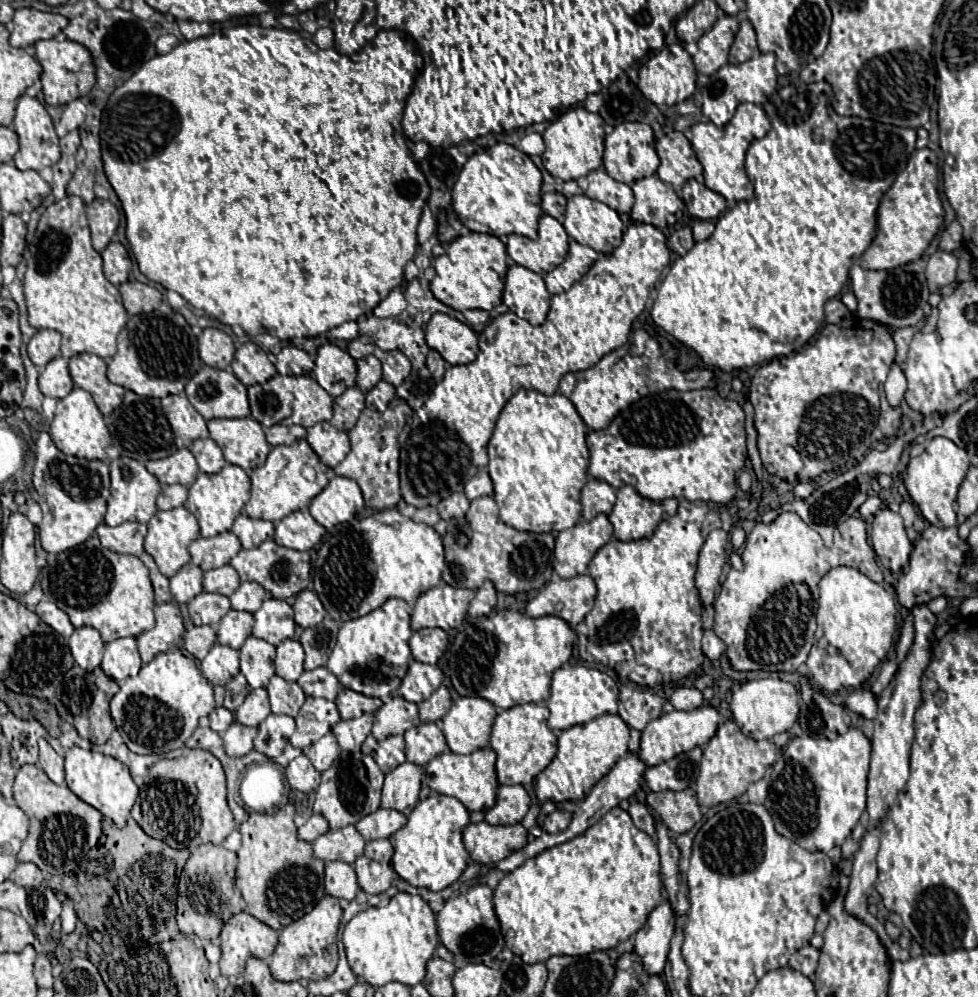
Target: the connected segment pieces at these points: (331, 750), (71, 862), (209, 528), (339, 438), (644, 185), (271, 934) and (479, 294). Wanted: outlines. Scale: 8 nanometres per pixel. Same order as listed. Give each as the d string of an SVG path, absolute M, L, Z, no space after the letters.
M328 732L328 734L324 734L318 742L314 742L314 744L308 746L308 748L304 748L304 754L310 758L312 766L314 766L318 772L324 772L324 770L328 770L330 764L338 758L340 746L338 746L334 734Z
M34 764L20 766L14 780L14 800L30 818L28 838L18 852L18 860L36 864L46 878L70 872L96 846L102 834L102 814L72 794L68 786L50 782L46 772Z
M228 464L218 474L200 472L196 482L188 488L188 500L186 500L184 508L190 510L196 516L202 536L216 536L220 532L230 530L234 518L242 512L248 498L250 498L250 478L248 478L248 474L240 466Z
M318 422L316 426L308 428L306 440L312 446L312 450L318 454L320 462L326 464L328 468L334 468L350 452L350 442L346 432L338 432L330 422Z
M648 176L642 180L636 180L632 184L632 192L634 192L634 206L632 206L632 218L636 222L644 222L644 224L652 224L656 228L670 228L672 224L676 224L682 214L684 214L684 202L676 196L674 188L665 182L662 182L658 176Z
M246 912L234 914L226 922L220 938L220 972L226 978L242 974L244 964L250 956L256 956L260 960L270 958L278 944L278 932Z
M476 232L458 236L448 244L442 256L434 258L432 266L436 268L436 278L430 282L430 290L434 298L438 298L442 304L458 312L464 312L470 308L490 312L498 304L502 304L508 256L506 256L506 246L496 236L476 234Z

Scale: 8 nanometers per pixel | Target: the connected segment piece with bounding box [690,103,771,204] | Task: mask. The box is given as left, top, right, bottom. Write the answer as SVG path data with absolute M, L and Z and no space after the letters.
M742 103L724 128L712 122L698 122L690 128L692 150L704 168L704 184L722 194L730 204L754 198L754 188L744 172L744 154L751 141L764 137L771 129L771 122L764 109L756 104Z

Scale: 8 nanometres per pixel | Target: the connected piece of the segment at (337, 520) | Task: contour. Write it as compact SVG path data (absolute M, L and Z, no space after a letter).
M334 476L328 486L312 498L310 514L324 528L332 528L362 516L364 500L358 484L346 476Z

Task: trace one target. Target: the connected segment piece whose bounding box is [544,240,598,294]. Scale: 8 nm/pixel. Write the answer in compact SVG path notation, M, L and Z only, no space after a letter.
M570 240L570 250L564 262L544 276L548 292L560 294L570 290L570 286L588 272L588 268L594 264L596 258L598 258L598 252L594 252L590 246L582 246L576 240Z

